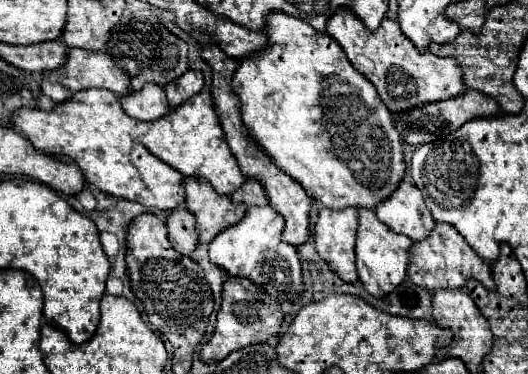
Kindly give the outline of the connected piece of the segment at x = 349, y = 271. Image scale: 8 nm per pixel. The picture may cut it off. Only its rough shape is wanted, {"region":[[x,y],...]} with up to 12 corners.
{"region":[[322,208],[318,254],[346,282],[354,266],[358,210]]}

